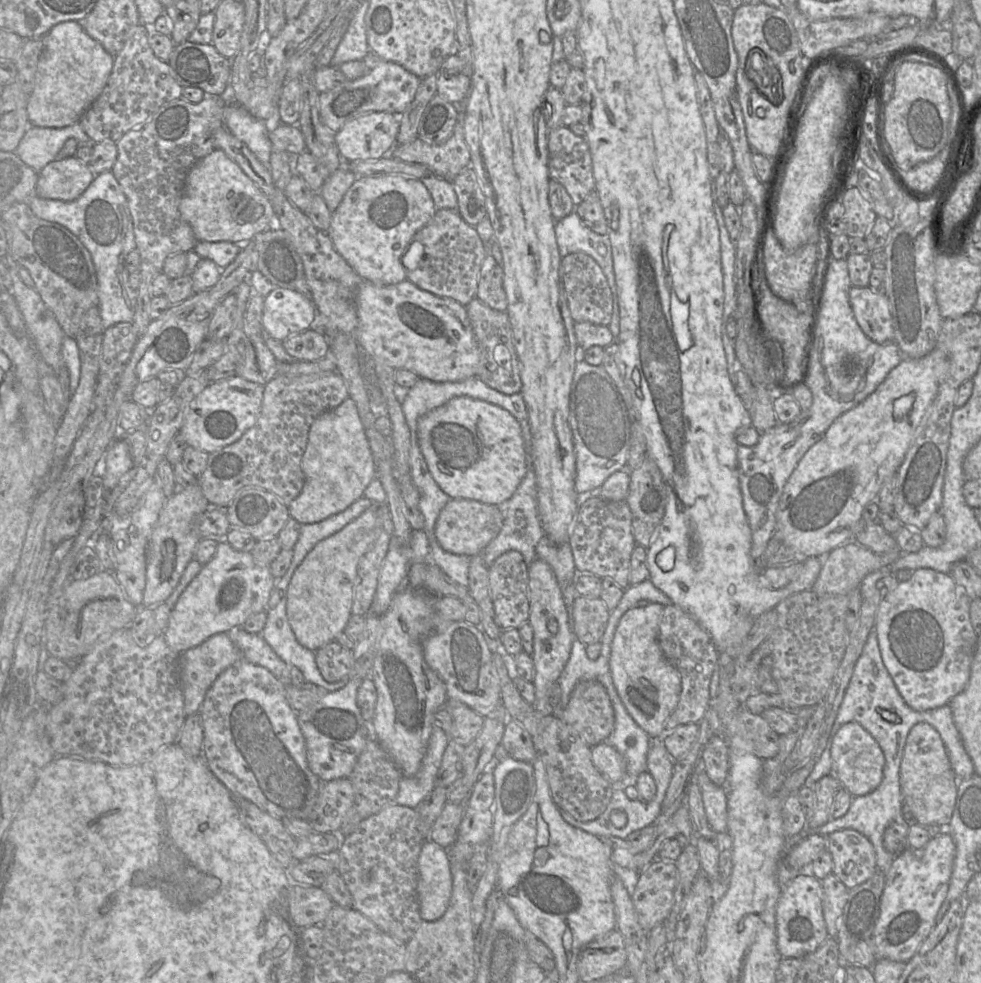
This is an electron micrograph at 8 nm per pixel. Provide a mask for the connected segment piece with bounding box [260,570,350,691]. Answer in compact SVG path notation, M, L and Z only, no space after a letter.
M287 570L287 572L280 579L276 580L275 586L268 600L268 604L265 608L267 620L260 634L279 658L281 658L288 666L297 667L303 673L306 682L319 685L325 688L327 691L336 691L342 689L349 682L349 676L338 682L327 682L322 677L317 667L315 652L299 644L288 622L286 614L287 591L294 572L295 570Z

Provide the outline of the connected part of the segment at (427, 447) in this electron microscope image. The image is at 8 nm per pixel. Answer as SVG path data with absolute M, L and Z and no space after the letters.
M466 396L454 397L418 419L421 452L438 486L452 498L499 506L507 501L526 471L520 424L507 410Z

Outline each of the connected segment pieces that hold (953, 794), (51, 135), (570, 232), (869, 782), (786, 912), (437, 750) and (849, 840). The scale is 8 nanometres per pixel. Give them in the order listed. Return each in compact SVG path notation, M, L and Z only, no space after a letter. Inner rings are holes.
M926 722L909 731L900 765L902 804L921 826L948 825L952 819L958 793L958 780L938 731Z
M79 123L63 128L29 125L15 153L27 166L39 173L47 164L56 159L69 138L78 141L78 148L93 147L96 144L91 141Z
M573 211L555 222L555 237L562 258L571 253L582 252L597 262L608 281L611 294L616 299L616 307L619 309L613 258L608 254L606 243L596 244L597 240L603 238L604 235L599 235L585 226L578 214Z
M847 722L840 727L831 744L833 775L853 797L873 792L883 779L885 757L877 741L859 723Z
M798 874L782 888L776 905L776 935L783 958L802 958L829 936L823 918L821 881L815 876Z
M433 726L420 769L413 777L402 777L394 803L415 809L435 788L436 774L449 740L447 733Z
M853 829L838 830L827 837L827 850L833 861L832 873L851 889L871 878L877 871L872 843Z

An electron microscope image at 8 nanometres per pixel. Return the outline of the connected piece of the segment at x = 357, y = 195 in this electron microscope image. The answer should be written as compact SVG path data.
M402 175L358 176L332 212L327 235L335 250L363 279L391 285L407 279L402 257L415 234L434 217L437 208L420 179Z

